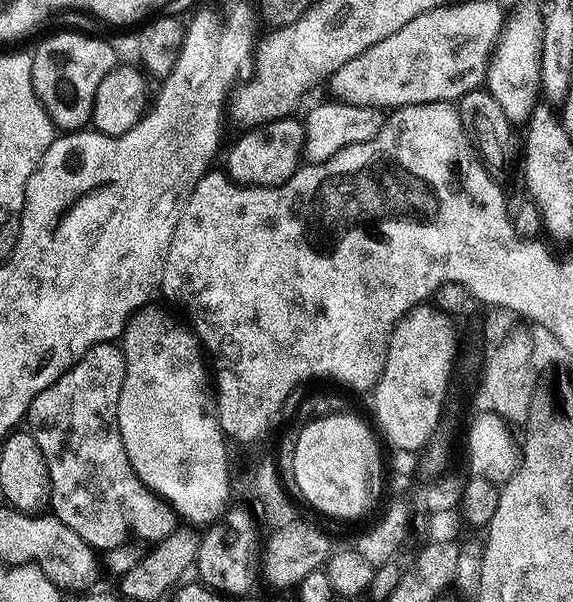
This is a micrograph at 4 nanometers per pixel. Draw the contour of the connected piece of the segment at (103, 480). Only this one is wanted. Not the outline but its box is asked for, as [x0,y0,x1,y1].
[24,344,180,551]

